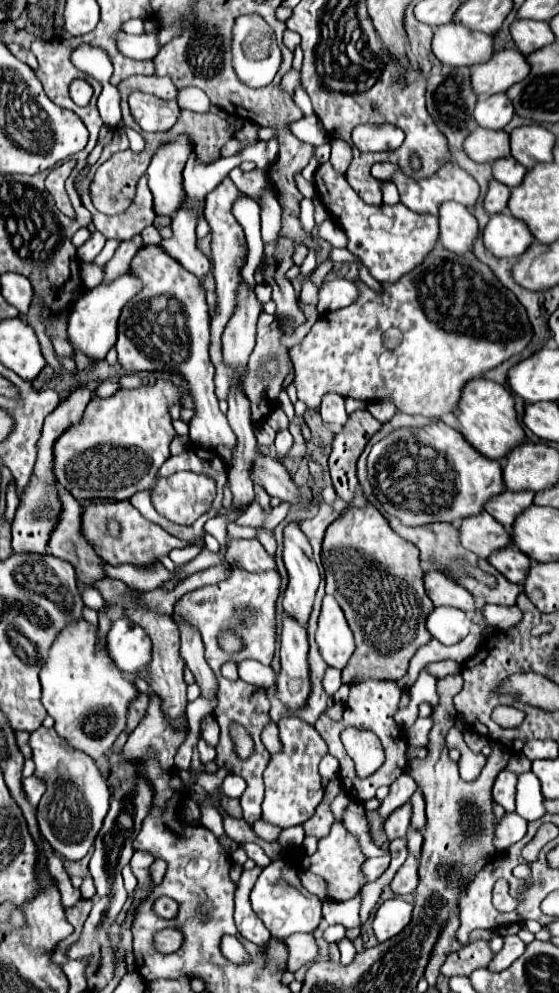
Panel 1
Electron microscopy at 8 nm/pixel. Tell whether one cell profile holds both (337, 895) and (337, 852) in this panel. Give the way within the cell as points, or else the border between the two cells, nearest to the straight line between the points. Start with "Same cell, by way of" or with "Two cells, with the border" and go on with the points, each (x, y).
Same cell, by way of (340, 874)

